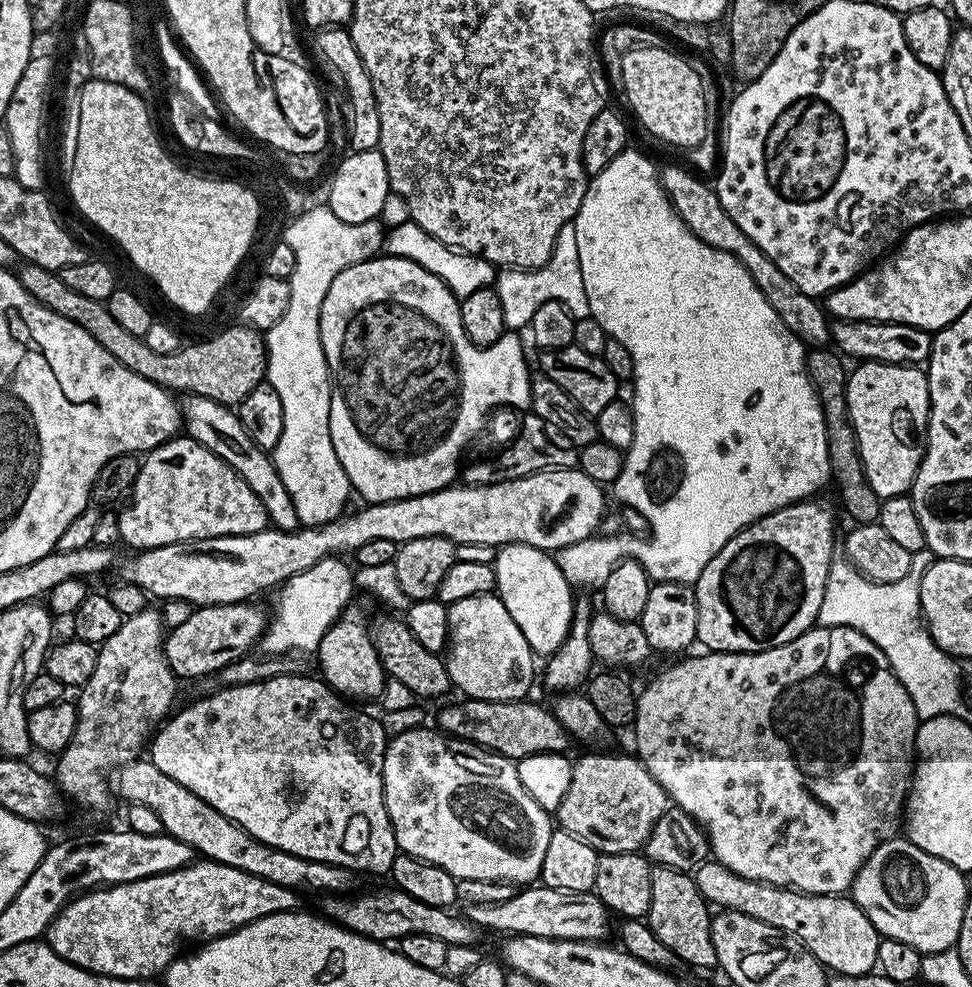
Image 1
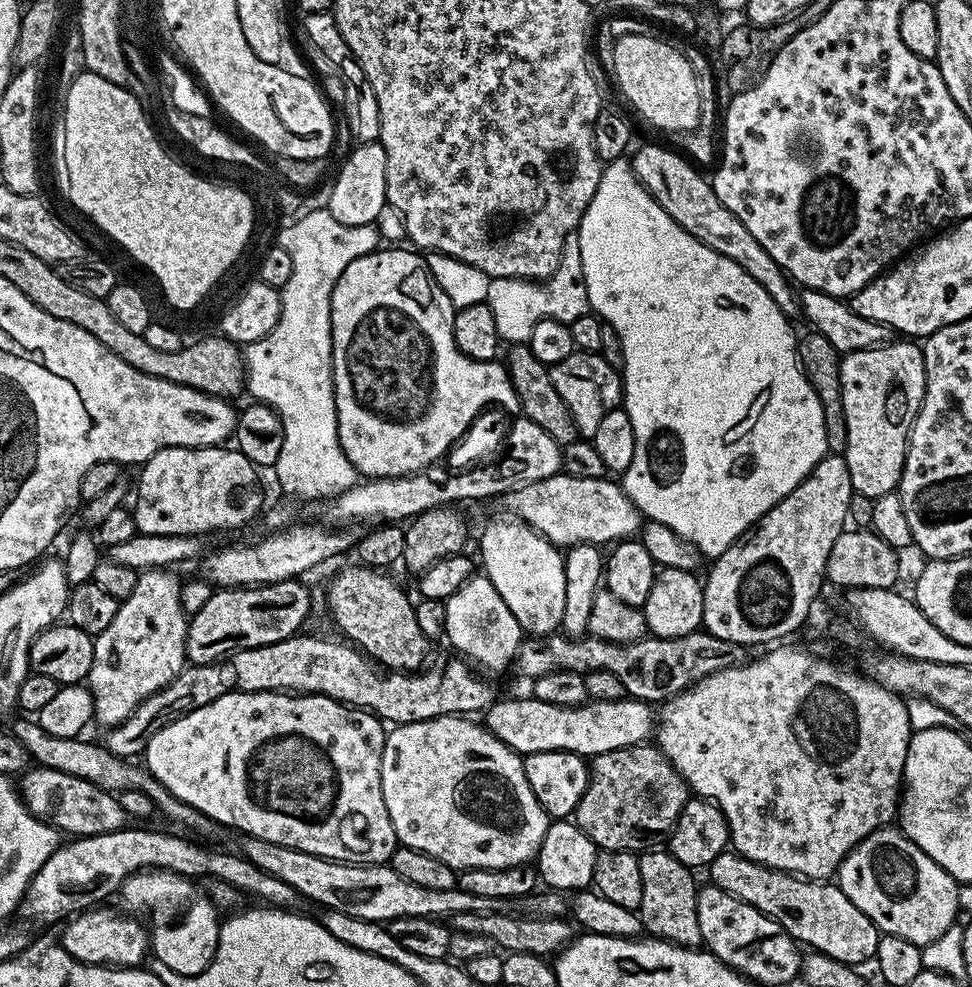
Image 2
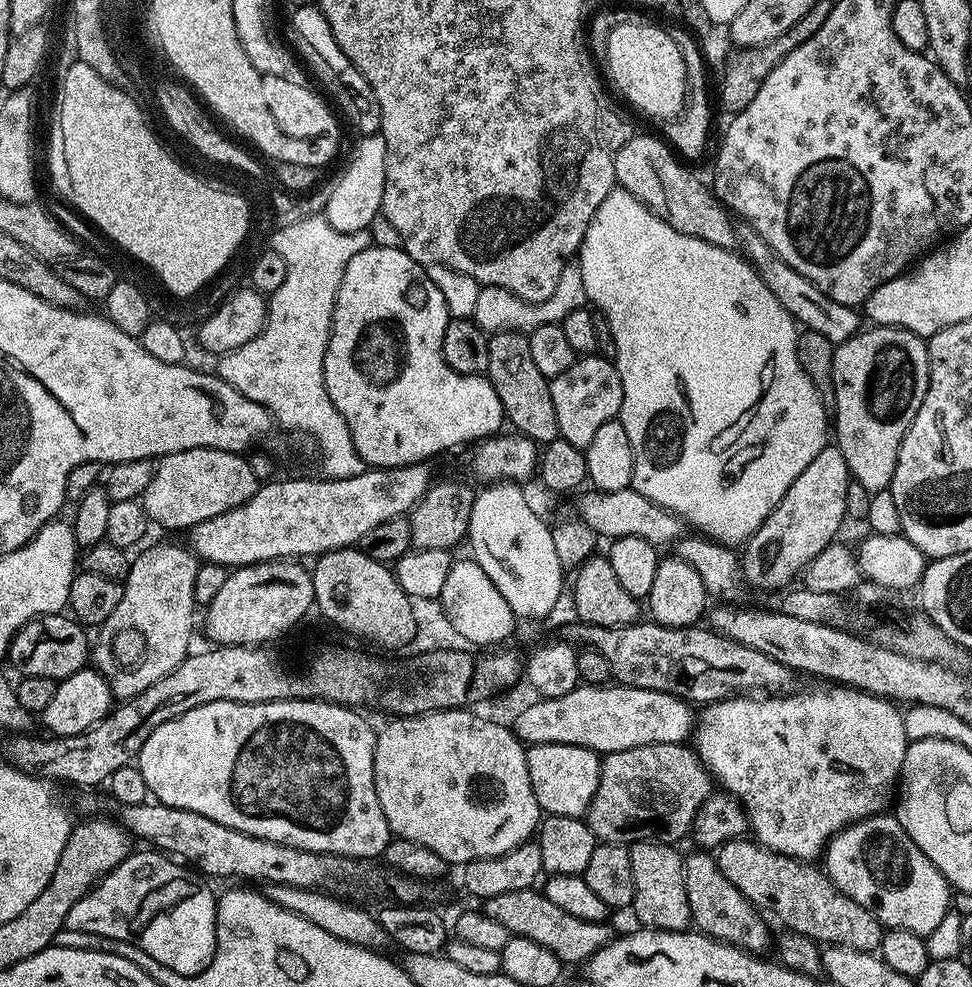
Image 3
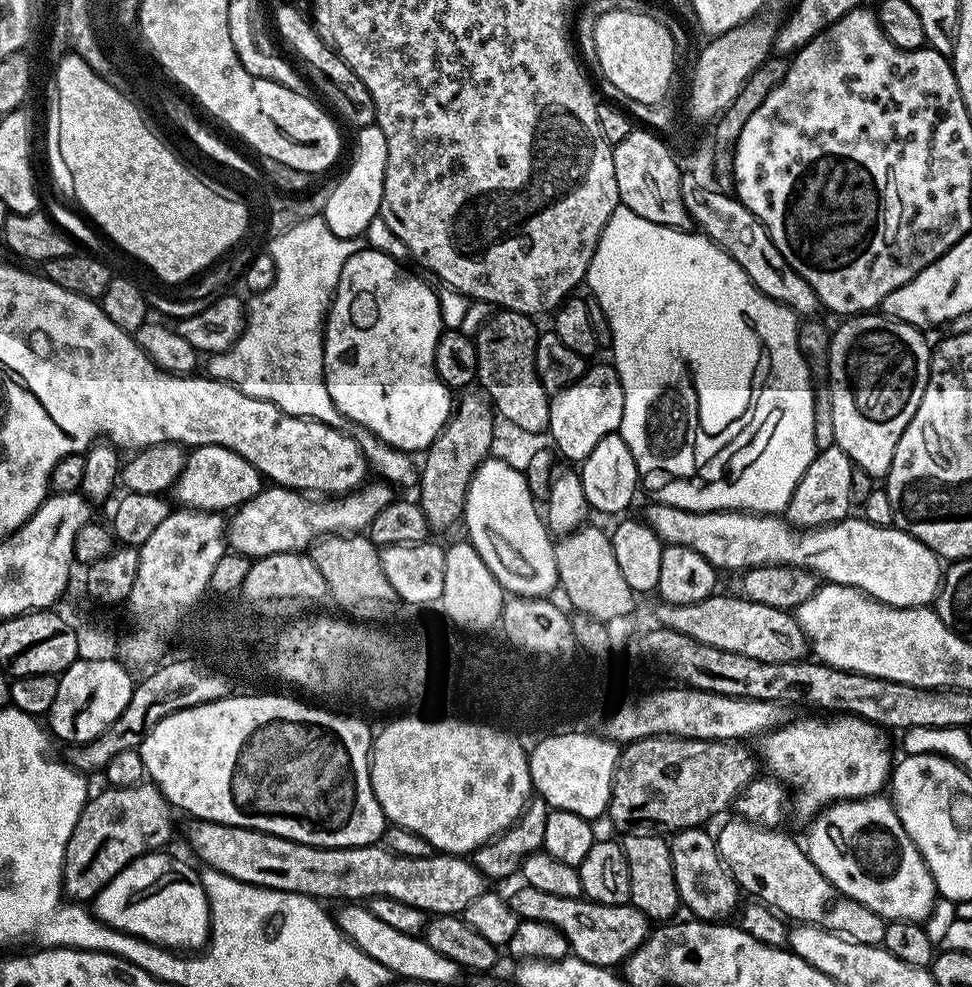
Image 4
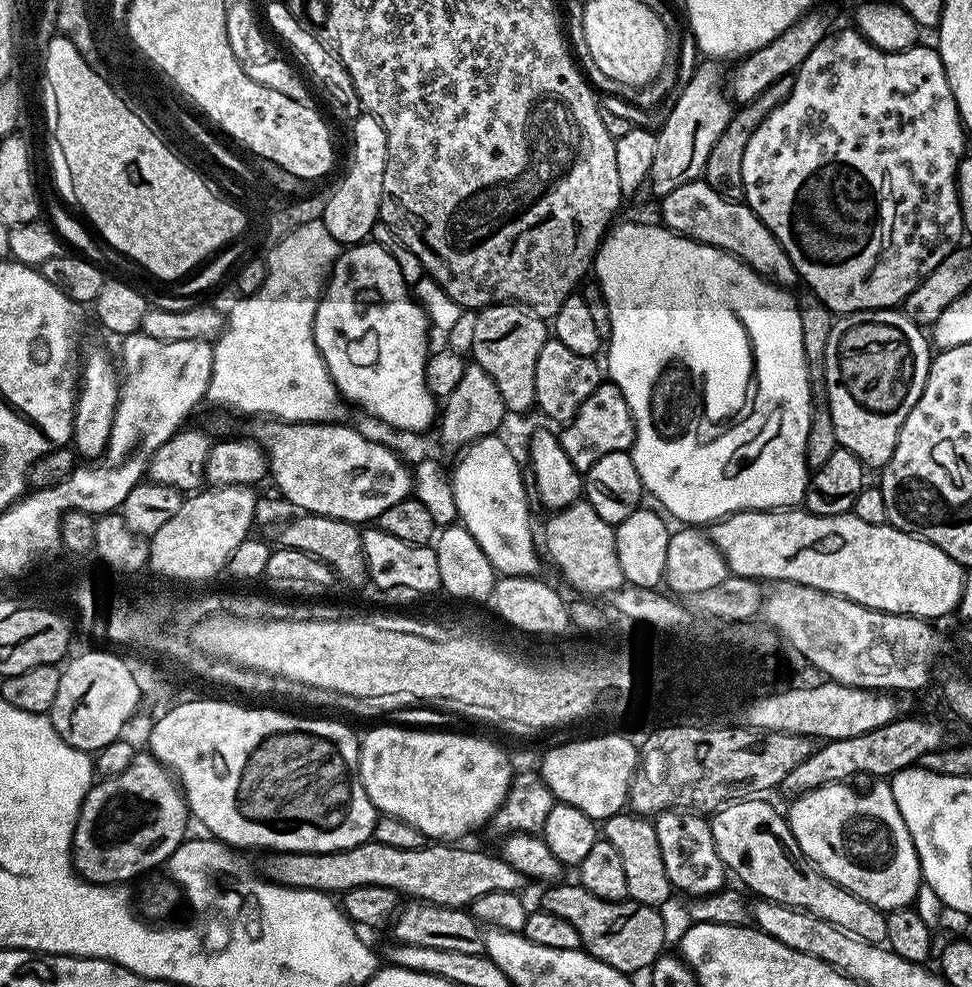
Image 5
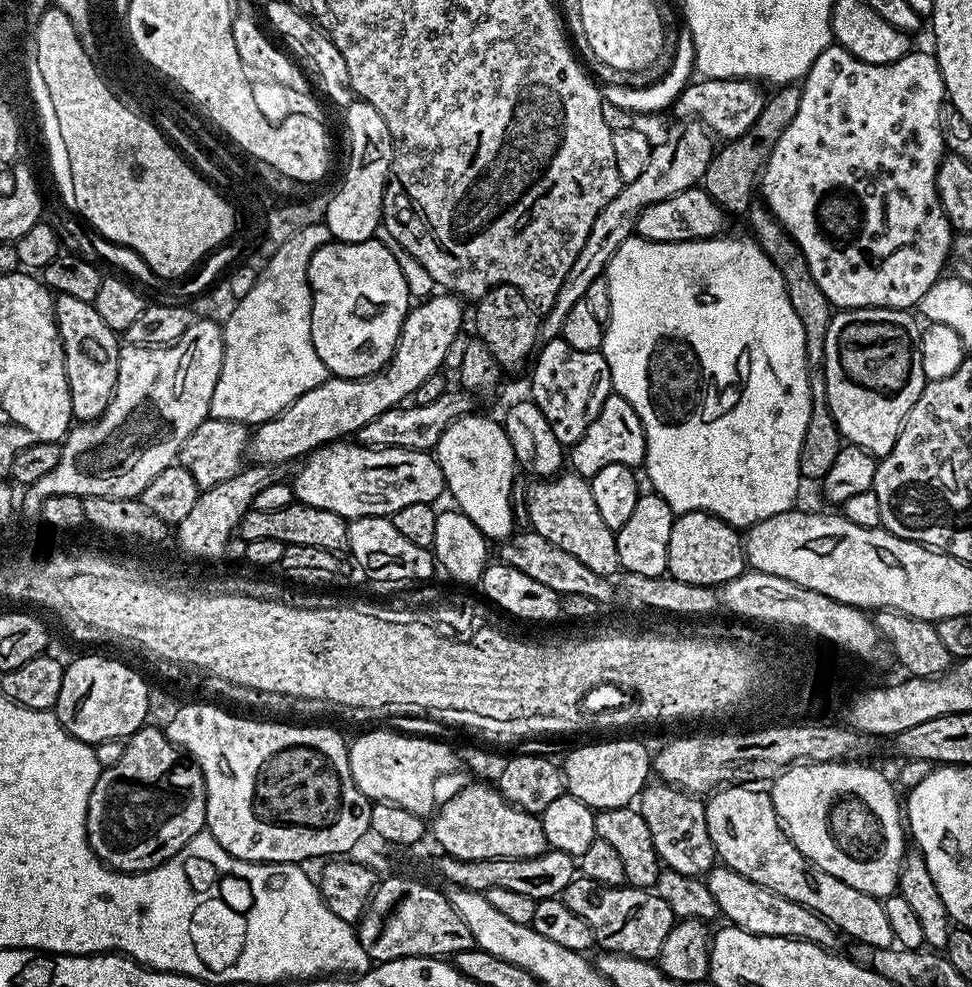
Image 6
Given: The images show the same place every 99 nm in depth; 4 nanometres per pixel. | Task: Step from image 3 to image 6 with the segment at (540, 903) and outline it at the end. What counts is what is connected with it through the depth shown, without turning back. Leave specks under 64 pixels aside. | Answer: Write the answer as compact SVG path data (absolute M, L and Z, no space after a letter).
M577 875L570 886L566 886L562 898L566 906L570 906L570 910L574 910L574 914L578 914L578 918L584 919L586 926L594 930L597 949L604 948L600 950L617 956L629 956L635 960L655 961L662 950L662 942L666 942L666 934L670 934L677 922L670 906L658 893L647 888L611 888Z

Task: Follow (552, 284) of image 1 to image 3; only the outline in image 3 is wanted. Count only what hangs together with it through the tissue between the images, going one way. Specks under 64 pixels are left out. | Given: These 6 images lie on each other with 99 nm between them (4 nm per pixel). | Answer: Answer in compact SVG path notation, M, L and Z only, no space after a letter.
M569 262L559 275L557 289L542 303L530 304L518 298L517 295L502 290L501 287L483 285L478 294L475 314L472 318L476 325L488 334L498 331L520 331L527 334L537 329L538 326L559 324L566 318L566 315L585 307L587 302L588 295L585 283L582 281L580 267L577 263Z

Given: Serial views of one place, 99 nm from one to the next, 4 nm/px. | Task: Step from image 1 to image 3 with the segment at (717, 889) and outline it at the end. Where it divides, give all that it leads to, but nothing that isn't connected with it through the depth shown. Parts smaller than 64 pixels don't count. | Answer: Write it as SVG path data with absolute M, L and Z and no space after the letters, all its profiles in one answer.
M752 838L726 842L715 857L720 873L730 878L732 885L757 909L773 912L785 929L806 935L824 946L840 944L863 952L879 949L885 925L873 912L858 906L858 902L841 892L827 871L816 869L815 863L772 852Z

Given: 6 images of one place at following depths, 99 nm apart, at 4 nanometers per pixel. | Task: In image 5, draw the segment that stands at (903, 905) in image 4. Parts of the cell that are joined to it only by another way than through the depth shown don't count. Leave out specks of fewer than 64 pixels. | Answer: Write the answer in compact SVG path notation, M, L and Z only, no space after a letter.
M848 782L827 784L821 788L815 788L809 792L804 792L802 795L795 797L795 799L791 801L792 805L789 806L788 812L786 811L786 819L790 826L790 830L794 834L794 838L798 842L798 846L804 852L804 857L806 857L807 860L811 860L820 873L822 873L826 878L833 880L833 882L838 886L850 890L858 898L870 902L875 908L878 908L881 912L887 914L896 908L907 908L913 903L913 901L915 901L922 883L922 877L920 874L920 859L916 853L914 842L910 838L910 830L906 830L906 822L898 810L898 802L894 802L891 783L876 782L873 784L876 785L874 785L869 792L855 792L855 790L851 788L853 785Z

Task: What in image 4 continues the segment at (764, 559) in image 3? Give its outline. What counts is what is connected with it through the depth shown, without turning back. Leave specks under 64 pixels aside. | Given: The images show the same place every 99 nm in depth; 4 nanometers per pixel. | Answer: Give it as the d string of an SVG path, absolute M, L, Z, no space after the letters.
M835 446L821 447L810 462L786 505L786 519L793 529L821 528L845 520L852 508L852 472L854 465L844 451Z

